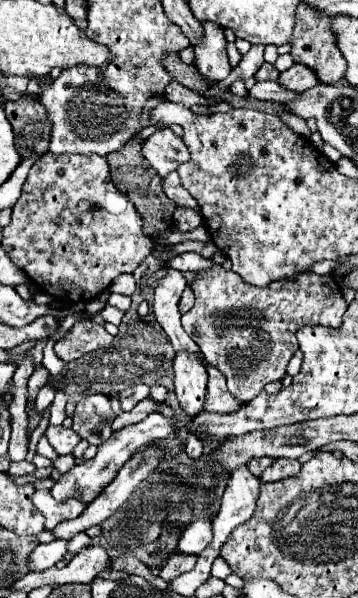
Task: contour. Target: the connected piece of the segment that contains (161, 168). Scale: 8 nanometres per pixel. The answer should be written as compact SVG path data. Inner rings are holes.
M170 128L156 130L150 138L146 138L142 142L142 156L162 178L190 160L186 144Z

